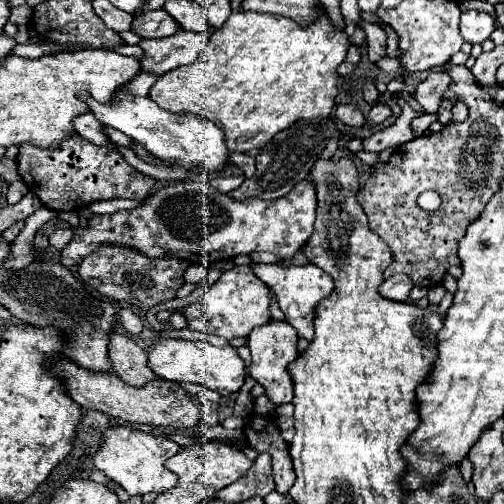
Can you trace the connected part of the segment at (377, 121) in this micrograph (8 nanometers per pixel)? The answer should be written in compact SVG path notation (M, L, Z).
M374 104L372 110L370 110L368 116L366 116L366 128L370 128L370 126L380 126L380 124L390 116L390 114L392 114L392 112L390 112L388 106Z

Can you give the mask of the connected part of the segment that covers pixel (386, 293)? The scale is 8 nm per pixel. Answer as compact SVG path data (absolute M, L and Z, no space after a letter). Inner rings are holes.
M396 274L396 276L390 276L388 280L384 280L380 284L380 294L384 298L390 298L390 300L408 300L410 296L410 290L412 290L412 280L404 274Z

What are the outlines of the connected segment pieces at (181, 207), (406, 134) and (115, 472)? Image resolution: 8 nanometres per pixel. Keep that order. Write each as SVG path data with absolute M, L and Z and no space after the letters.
M302 180L290 190L288 196L274 202L252 198L238 202L228 194L206 188L200 182L176 182L148 196L146 202L134 210L92 216L88 220L88 228L78 228L74 238L62 250L62 264L80 264L80 260L94 252L102 242L124 242L152 258L182 258L186 262L204 266L212 266L214 252L216 262L234 258L236 254L250 254L254 250L266 250L280 258L292 258L312 234L316 204L316 186L308 180Z
M393 95L392 99L402 108L400 118L392 126L372 134L370 138L364 138L364 150L382 152L386 148L398 148L400 144L406 144L410 138L414 138L410 122L412 122L412 118L416 118L416 112L406 104L401 96Z
M110 428L108 434L104 434L104 444L94 456L94 466L106 474L112 482L120 484L130 496L144 496L148 492L166 492L176 486L178 476L170 472L164 462L174 456L180 450L176 442L162 436L152 436L146 432L130 430L130 428Z

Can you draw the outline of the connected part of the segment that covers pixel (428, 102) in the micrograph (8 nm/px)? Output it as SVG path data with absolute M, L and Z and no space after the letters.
M436 70L422 84L418 84L414 98L426 112L438 112L442 94L448 88L448 84L450 84L450 76L442 70Z

